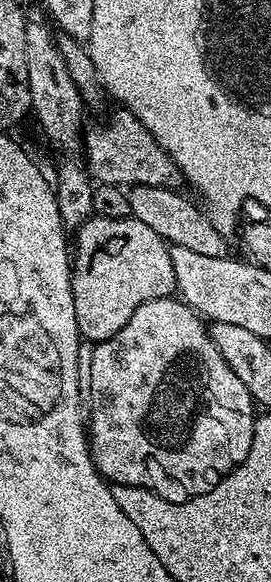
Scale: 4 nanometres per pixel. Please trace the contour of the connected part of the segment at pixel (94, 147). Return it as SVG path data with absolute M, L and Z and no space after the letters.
M118 110L103 128L94 128L91 132L89 129L85 133L84 159L91 177L98 184L168 188L177 185L180 180L178 167L171 156L154 141L147 128L125 110Z

